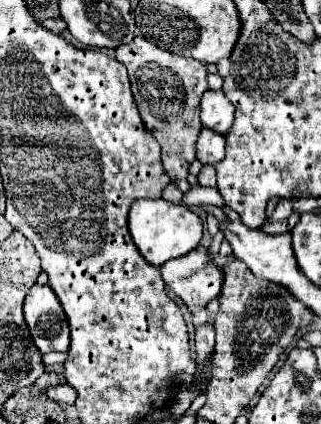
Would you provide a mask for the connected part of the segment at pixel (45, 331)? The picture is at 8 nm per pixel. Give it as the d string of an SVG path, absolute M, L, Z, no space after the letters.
M34 285L24 299L24 319L40 353L68 351L70 327L50 285Z

